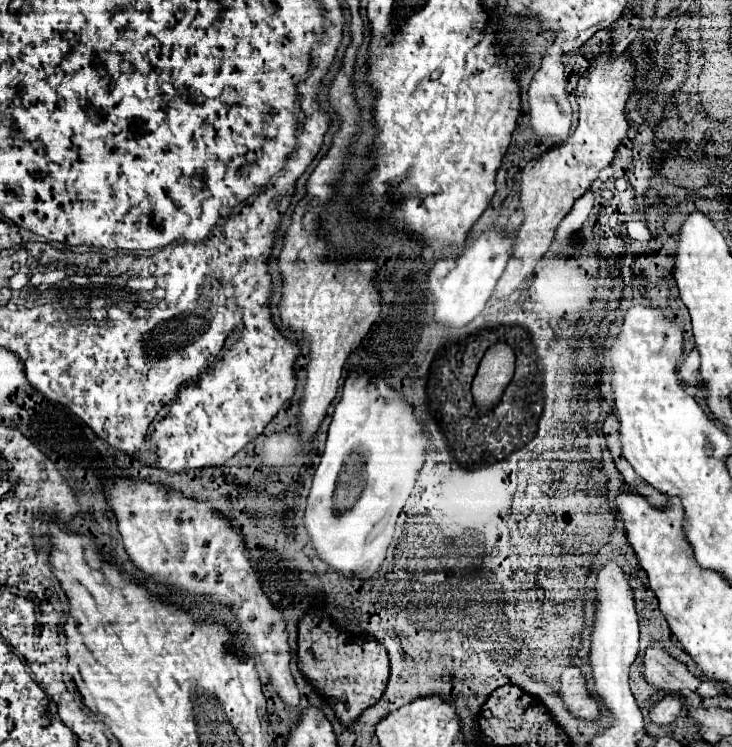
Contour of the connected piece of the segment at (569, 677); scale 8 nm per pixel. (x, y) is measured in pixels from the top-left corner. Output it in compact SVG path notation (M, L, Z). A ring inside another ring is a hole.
M569 666L561 676L561 698L573 716L585 720L597 720L601 716L597 700L589 694L583 672L577 666Z

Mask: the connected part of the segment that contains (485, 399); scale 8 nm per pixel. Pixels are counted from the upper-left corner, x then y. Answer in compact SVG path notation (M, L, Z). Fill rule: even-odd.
M505 342L493 344L485 352L485 356L479 364L479 370L473 378L471 392L473 392L475 406L481 408L481 410L487 410L487 408L495 406L497 400L501 398L503 390L511 382L513 370L515 370L513 348Z

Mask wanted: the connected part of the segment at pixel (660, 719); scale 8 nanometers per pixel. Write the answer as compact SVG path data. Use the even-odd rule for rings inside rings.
M667 694L663 700L659 700L657 704L651 706L651 710L649 710L649 718L651 718L651 722L657 724L657 726L671 724L671 722L677 720L677 716L681 714L681 708L683 708L683 704L681 704L679 696L675 696L675 694Z

